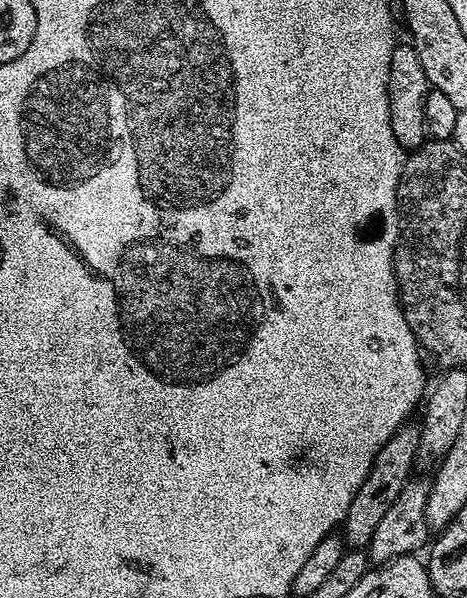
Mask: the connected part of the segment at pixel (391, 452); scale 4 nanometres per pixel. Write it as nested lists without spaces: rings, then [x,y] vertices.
[[[406,425],[383,445],[376,459],[373,460],[371,473],[367,475],[367,481],[359,485],[359,493],[355,493],[355,501],[351,501],[351,509],[347,509],[343,524],[343,538],[350,548],[368,548],[379,521],[391,509],[391,505],[403,493],[406,483],[410,482],[411,474],[417,461],[417,447],[421,443],[421,433],[416,426]]]

